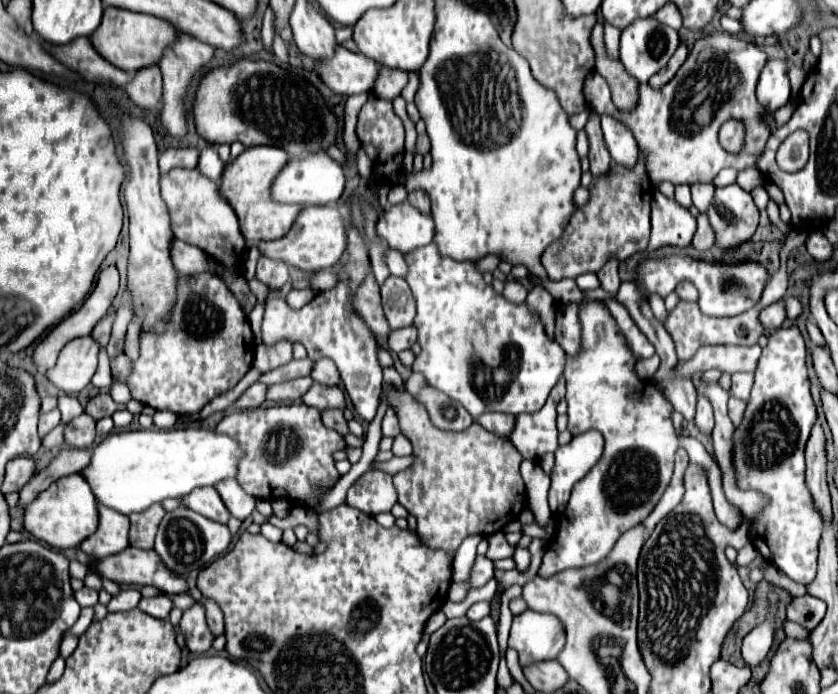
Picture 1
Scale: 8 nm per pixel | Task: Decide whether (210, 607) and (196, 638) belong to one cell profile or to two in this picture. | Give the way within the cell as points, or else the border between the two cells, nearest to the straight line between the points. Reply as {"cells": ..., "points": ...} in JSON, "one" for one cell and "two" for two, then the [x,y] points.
{"cells":"two","points":[[202,603],[205,606],[207,625],[209,626],[211,633],[213,633],[213,635],[216,638]]}

